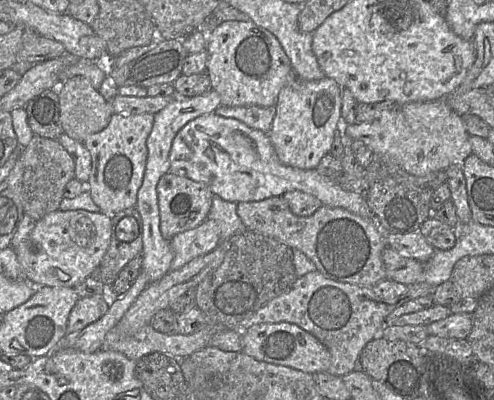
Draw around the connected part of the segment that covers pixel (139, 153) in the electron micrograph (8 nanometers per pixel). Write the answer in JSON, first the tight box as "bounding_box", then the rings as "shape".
{"bounding_box":[83,113,153,215],"shape":[[[114,113],[105,129],[85,139],[84,145],[91,154],[92,168],[89,181],[83,183],[83,190],[90,193],[101,212],[114,215],[136,206],[146,168],[147,138],[153,123],[153,114]]]}

